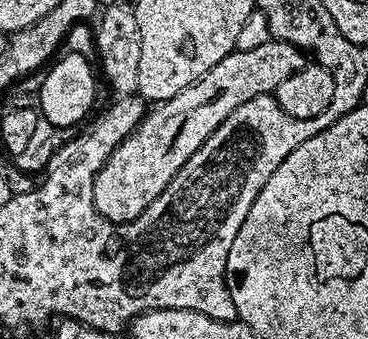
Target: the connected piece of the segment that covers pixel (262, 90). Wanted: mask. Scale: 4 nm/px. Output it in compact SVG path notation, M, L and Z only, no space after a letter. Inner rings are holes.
M270 37L266 45L258 45L255 49L242 49L241 51L231 51L210 73L202 73L194 85L182 89L182 93L174 93L174 97L155 104L151 108L152 112L144 120L137 122L133 126L132 132L124 138L119 145L110 153L106 165L96 174L94 179L94 209L102 217L106 217L112 223L129 223L142 214L149 205L155 201L170 185L174 173L194 157L194 153L234 113L240 105L245 105L248 101L253 101L254 97L272 95L293 73L298 73L306 65L306 52L301 47L295 47L287 38L276 39Z

